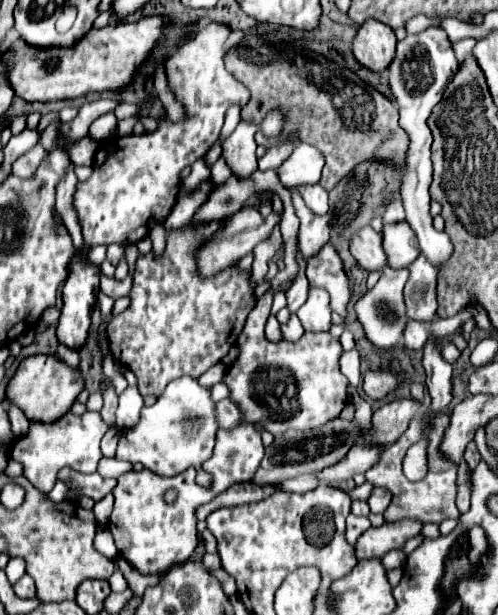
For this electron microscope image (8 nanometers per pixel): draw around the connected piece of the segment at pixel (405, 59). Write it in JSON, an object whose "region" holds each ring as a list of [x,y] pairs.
{"region":[[[428,28],[420,34],[408,34],[406,40],[398,42],[396,58],[390,64],[390,88],[394,94],[394,100],[400,106],[400,126],[406,130],[410,138],[408,148],[408,166],[402,174],[402,200],[406,208],[406,222],[412,226],[412,230],[418,236],[420,252],[422,256],[436,268],[442,268],[442,262],[452,256],[452,242],[446,232],[438,232],[432,226],[430,216],[430,194],[428,186],[432,182],[432,160],[430,160],[430,128],[426,124],[432,108],[442,100],[444,88],[450,82],[450,78],[458,72],[458,60],[452,50],[452,42],[448,40],[444,30]]]}

